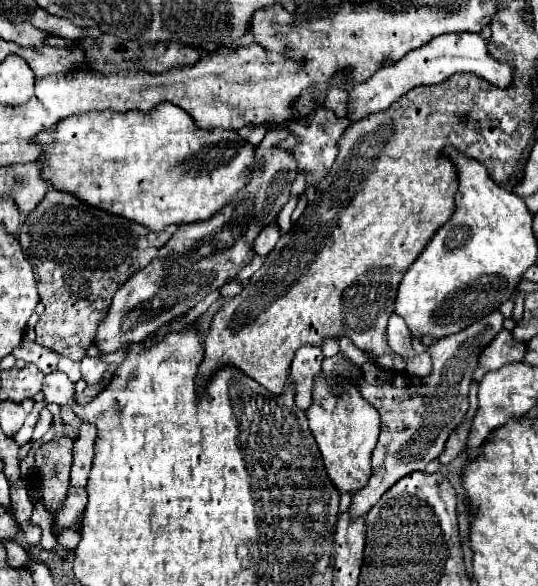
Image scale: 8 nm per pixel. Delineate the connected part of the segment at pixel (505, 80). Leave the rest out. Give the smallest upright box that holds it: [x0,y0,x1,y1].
[348,33,512,121]

